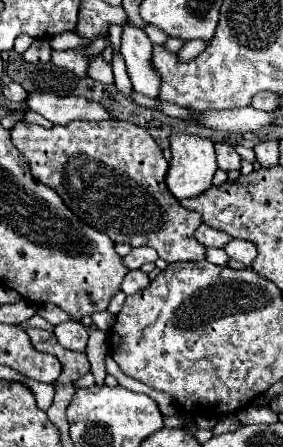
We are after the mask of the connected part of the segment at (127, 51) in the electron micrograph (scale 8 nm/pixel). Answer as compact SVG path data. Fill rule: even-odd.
M124 24L120 52L126 60L126 70L128 70L132 84L134 84L134 90L148 96L148 98L156 98L160 78L156 78L156 72L152 70L152 64L150 64L152 42L146 36L146 32L142 28Z

